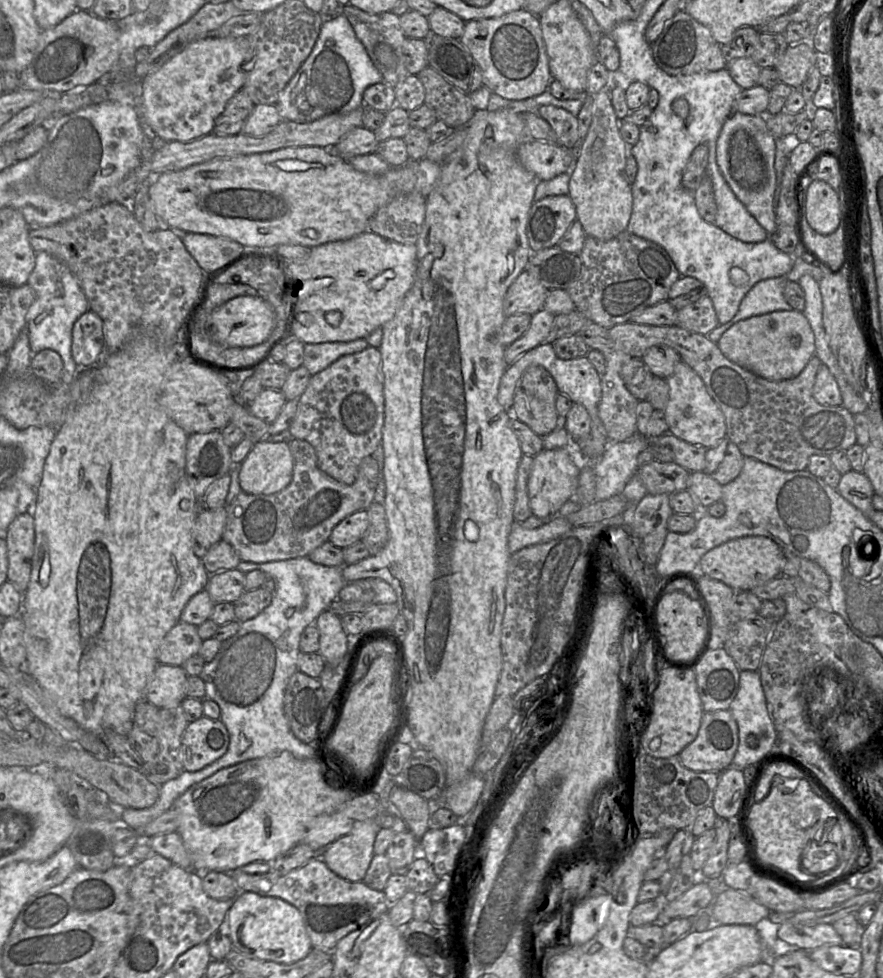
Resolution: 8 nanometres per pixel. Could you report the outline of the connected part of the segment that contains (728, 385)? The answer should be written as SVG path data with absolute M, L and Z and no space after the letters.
M626 322L609 328L609 334L615 345L632 358L642 358L647 349L656 345L673 348L680 355L681 361L690 366L703 380L707 392L724 414L726 437L739 448L744 457L754 458L785 472L794 472L805 470L813 455L829 457L835 452L846 451L856 443L853 414L842 405L821 405L813 397L812 390L817 370L821 364L816 355L811 357L796 377L770 381L727 359L717 343L710 341L706 335L678 326L651 326Z

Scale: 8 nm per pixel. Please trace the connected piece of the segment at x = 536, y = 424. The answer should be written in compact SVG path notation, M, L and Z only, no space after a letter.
M531 366L517 384L511 413L543 437L558 425L563 426L563 418L556 410L558 393L551 374L542 366Z

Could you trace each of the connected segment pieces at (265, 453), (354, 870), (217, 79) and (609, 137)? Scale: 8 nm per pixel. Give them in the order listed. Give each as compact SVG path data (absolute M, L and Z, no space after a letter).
M262 440L254 444L240 465L240 487L253 495L277 493L290 484L293 466L288 443Z
M374 819L356 821L351 832L322 850L320 857L338 876L360 882L374 856L373 845L380 829Z
M247 36L241 37L206 37L199 39L188 44L182 51L170 58L164 63L158 70L149 74L142 79L142 96L141 96L141 107L142 114L146 121L152 128L153 132L166 142L180 141L188 142L205 135L211 134L214 128L216 118L222 113L227 102L240 91L245 83L246 76L252 68L255 61L255 48Z
M612 73L609 84L593 94L592 121L586 137L579 145L578 159L570 170L569 180L569 197L586 236L605 241L627 229L632 213L632 189L624 175L628 145L619 133L620 120L611 101L610 93L614 86L617 85Z

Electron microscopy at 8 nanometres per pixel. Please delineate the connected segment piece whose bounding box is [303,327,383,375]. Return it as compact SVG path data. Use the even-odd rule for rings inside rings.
M378 327L366 338L353 341L304 344L303 366L314 375L344 355L361 352L368 346L379 349L382 337L382 327Z

